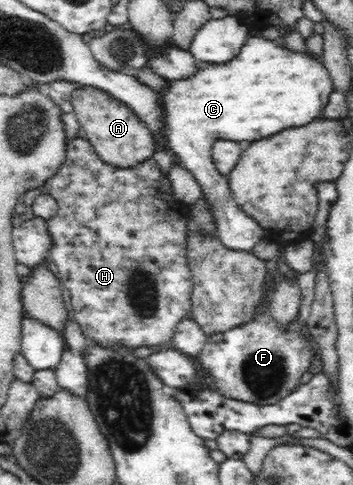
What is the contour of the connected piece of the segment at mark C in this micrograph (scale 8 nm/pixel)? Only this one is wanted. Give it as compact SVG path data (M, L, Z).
M249 36L237 58L225 64L205 62L199 64L199 70L185 80L169 80L168 92L159 93L163 107L163 137L167 138L168 150L174 152L175 158L197 179L202 188L205 212L210 212L216 222L217 236L225 247L233 250L251 252L254 246L264 242L263 228L237 204L233 198L228 177L222 175L211 165L211 149L215 141L232 140L249 142L267 138L285 130L305 126L311 120L319 118L321 110L328 104L329 96L335 91L333 81L322 59L315 55L296 52L262 36Z

